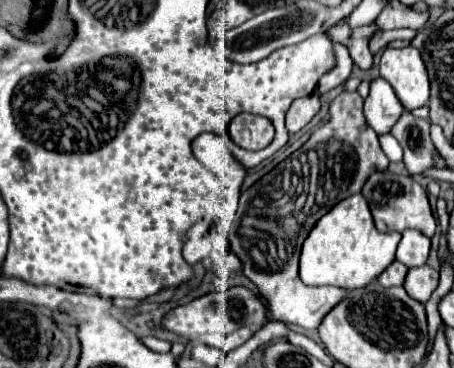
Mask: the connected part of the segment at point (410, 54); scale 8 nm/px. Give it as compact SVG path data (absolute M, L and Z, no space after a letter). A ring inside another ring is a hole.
M386 48L380 60L380 76L394 88L406 110L428 104L430 82L422 56L416 48Z

